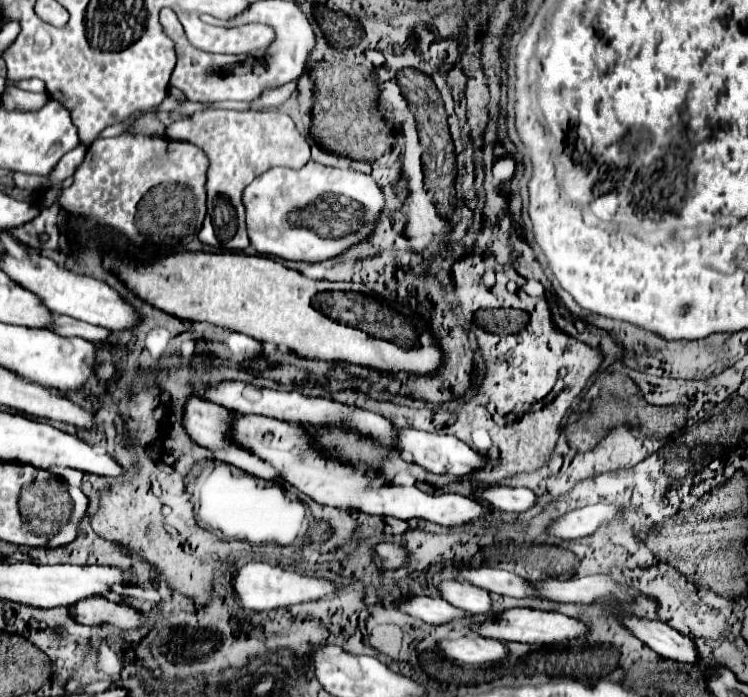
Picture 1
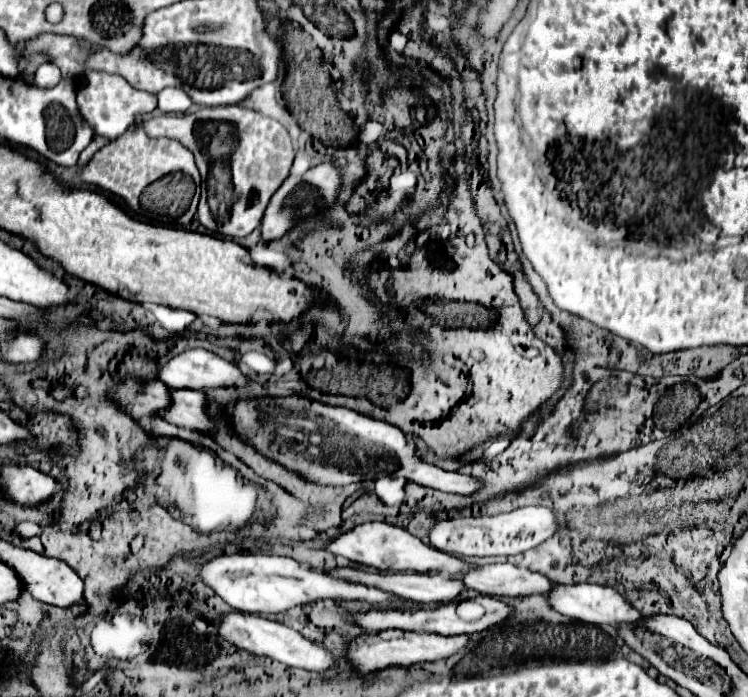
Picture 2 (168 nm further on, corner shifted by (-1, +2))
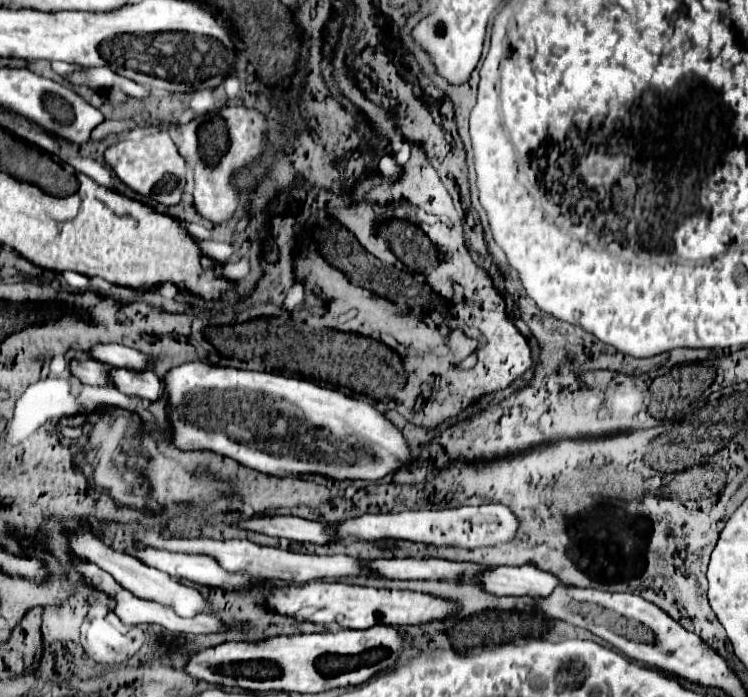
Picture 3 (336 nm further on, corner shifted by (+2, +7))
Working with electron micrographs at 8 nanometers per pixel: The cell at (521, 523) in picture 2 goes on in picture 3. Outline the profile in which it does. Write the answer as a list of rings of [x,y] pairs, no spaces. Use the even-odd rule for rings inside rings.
[[[490,503],[480,507],[456,507],[456,509],[440,509],[440,511],[404,511],[404,513],[388,513],[388,515],[362,515],[356,519],[348,519],[342,523],[334,523],[340,531],[340,537],[356,539],[356,541],[378,541],[378,539],[410,539],[436,547],[462,547],[462,549],[478,549],[478,547],[496,547],[500,543],[508,543],[516,537],[520,519],[506,505]]]

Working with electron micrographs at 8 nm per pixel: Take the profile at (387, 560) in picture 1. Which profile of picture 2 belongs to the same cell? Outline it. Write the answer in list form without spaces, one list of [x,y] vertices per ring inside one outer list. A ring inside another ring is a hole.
[[[387,522],[359,524],[353,530],[335,536],[325,546],[325,550],[335,554],[335,556],[345,556],[351,562],[371,566],[379,572],[441,572],[443,576],[451,576],[457,572],[471,570],[471,566],[461,562],[459,558],[445,554],[441,550],[433,550],[433,546],[423,544],[419,538],[415,538],[407,530],[393,526],[393,524],[387,524]]]

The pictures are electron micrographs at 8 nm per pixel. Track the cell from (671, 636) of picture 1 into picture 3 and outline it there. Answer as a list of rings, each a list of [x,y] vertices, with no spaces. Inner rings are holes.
[[[534,565],[494,567],[482,579],[482,587],[494,595],[528,595],[532,599],[548,597],[558,585],[564,585],[556,575],[540,571]]]

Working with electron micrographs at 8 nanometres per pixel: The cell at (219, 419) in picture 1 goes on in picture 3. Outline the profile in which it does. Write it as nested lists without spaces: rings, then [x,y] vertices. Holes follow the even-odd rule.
[[[76,357],[72,361],[72,373],[86,385],[114,387],[110,371],[112,371],[112,367],[102,365],[98,361],[92,361],[92,359],[86,359],[86,357]]]

